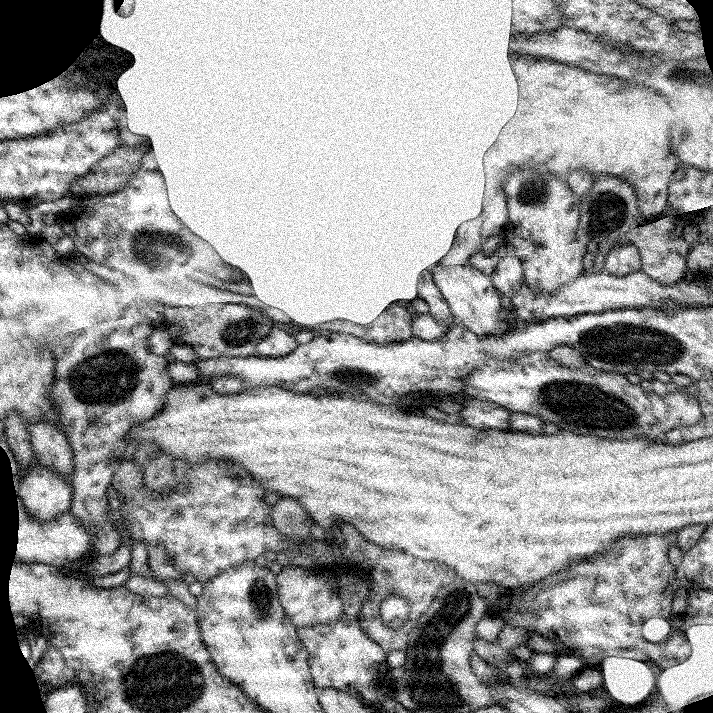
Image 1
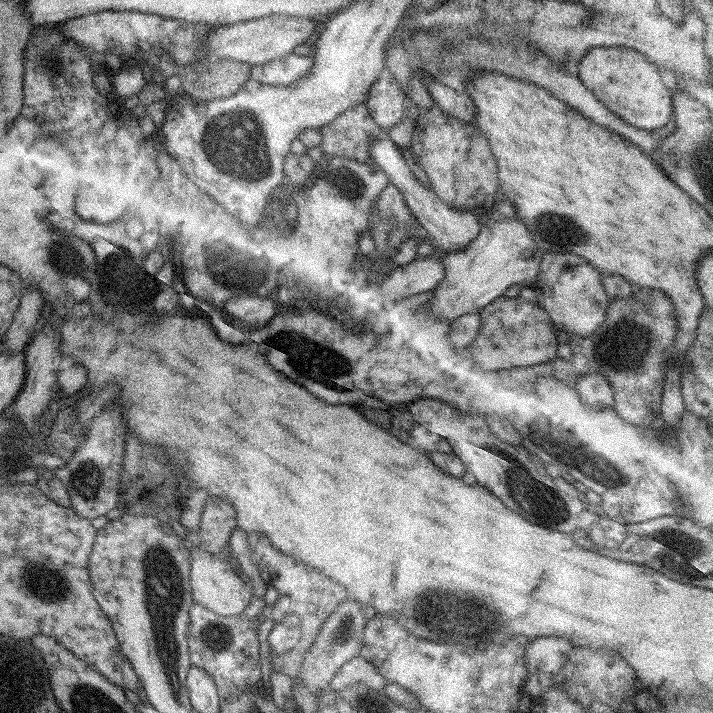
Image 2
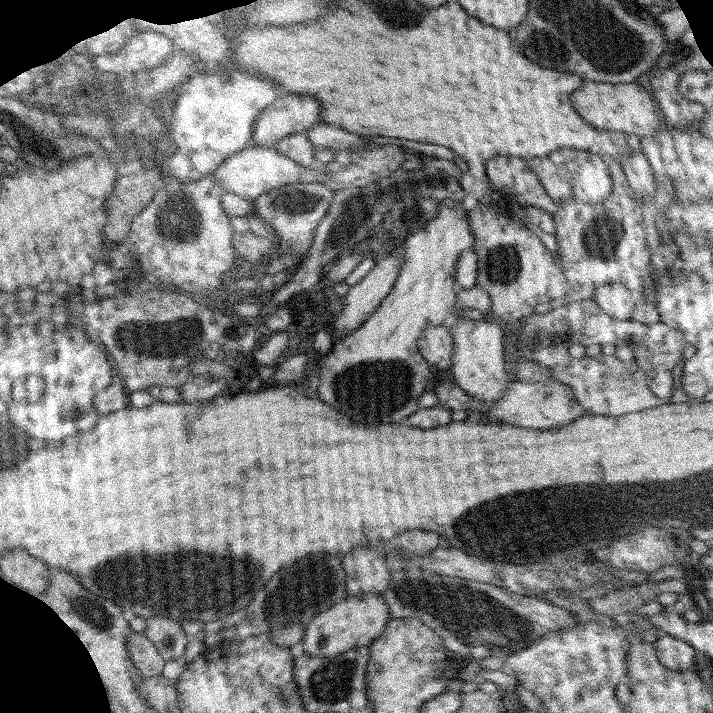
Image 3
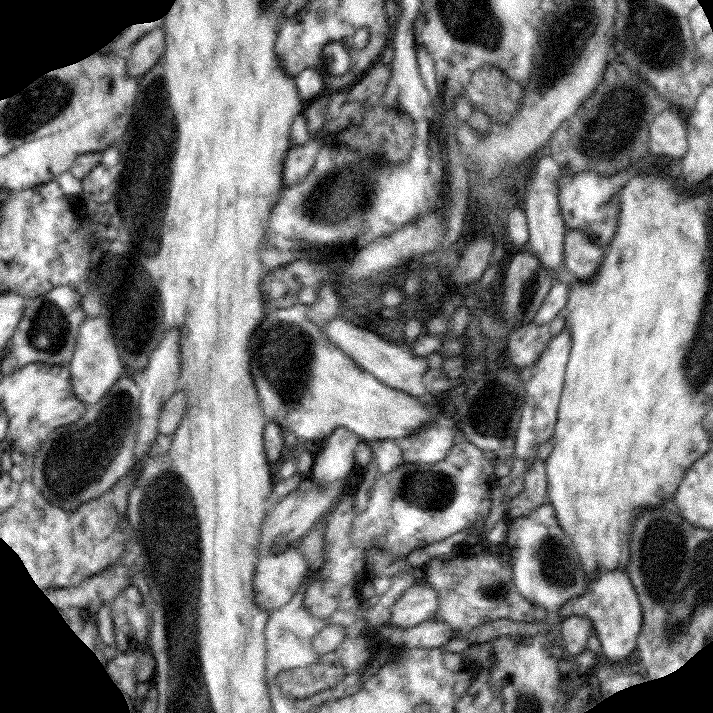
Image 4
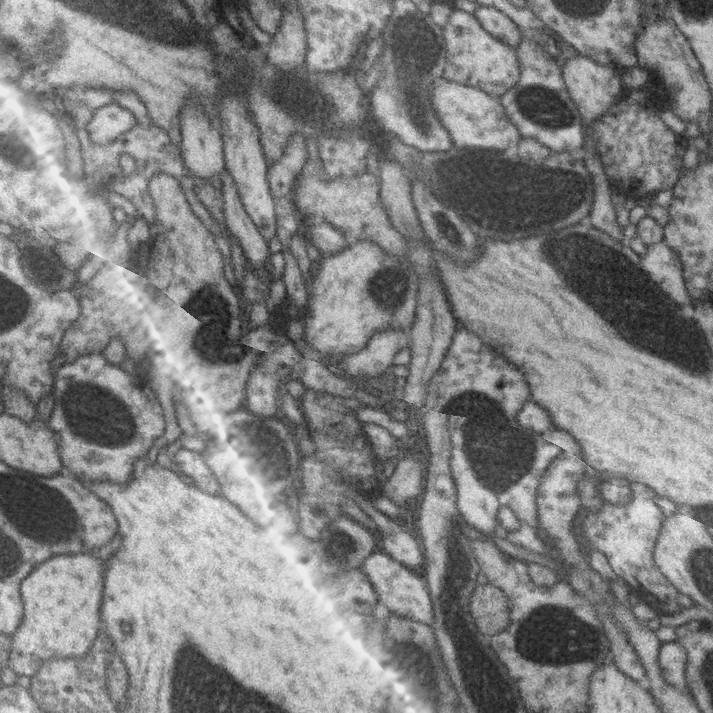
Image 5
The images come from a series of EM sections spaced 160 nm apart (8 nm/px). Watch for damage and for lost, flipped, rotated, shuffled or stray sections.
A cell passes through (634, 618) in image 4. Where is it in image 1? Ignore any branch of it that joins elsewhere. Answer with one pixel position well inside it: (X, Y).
(707, 136)

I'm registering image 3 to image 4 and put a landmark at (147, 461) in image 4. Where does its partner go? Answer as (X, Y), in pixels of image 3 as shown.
(453, 551)

